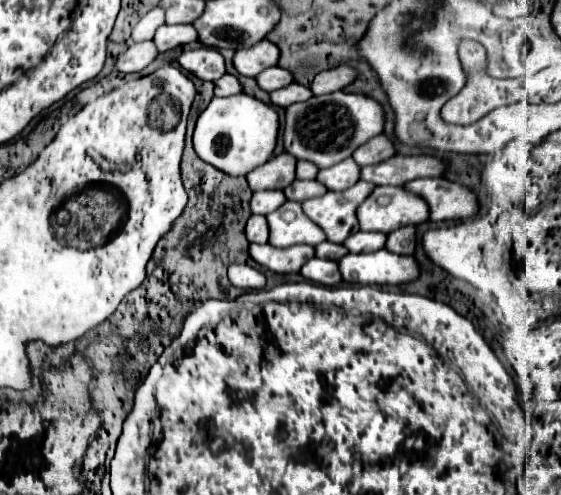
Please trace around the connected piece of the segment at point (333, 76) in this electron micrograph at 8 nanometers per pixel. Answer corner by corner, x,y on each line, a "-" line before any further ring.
340,66
340,68
332,68
332,70
324,70
320,74
314,76
310,90
314,94
330,94
336,90
342,90
344,86
348,86
352,80
356,78
356,72
348,66

